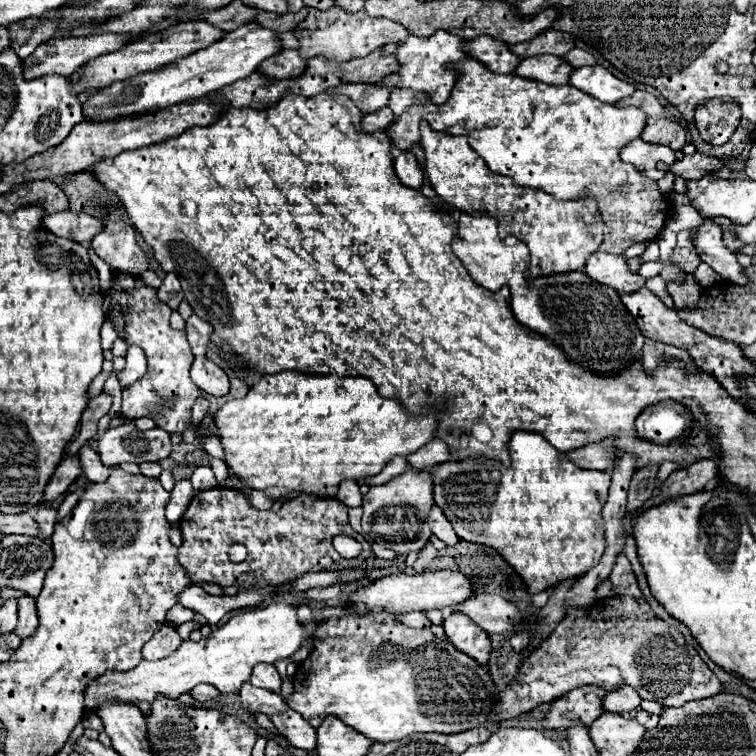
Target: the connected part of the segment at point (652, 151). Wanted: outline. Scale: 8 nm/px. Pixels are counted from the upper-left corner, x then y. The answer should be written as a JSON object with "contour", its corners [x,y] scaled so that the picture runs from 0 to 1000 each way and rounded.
{"contour":[[[840,183],[837,188],[832,188],[824,198],[821,198],[821,212],[837,217],[840,222],[848,225],[856,220],[866,220],[869,214],[880,214],[880,217],[890,217],[893,214],[893,201],[888,201],[888,196],[877,196],[877,193],[866,193],[866,190],[856,190],[845,183]]]}

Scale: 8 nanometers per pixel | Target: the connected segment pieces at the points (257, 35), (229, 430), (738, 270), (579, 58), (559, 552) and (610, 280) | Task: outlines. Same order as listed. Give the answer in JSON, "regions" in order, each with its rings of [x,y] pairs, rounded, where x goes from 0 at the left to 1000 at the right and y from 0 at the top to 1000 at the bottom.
{"regions":[[[[327,29],[316,34],[313,40],[303,42],[298,50],[287,53],[276,63],[269,63],[263,69],[255,69],[253,74],[242,79],[231,79],[216,90],[208,90],[202,95],[181,98],[176,103],[152,108],[131,122],[126,127],[118,127],[107,140],[110,140],[110,153],[120,161],[142,161],[152,156],[168,156],[168,153],[181,153],[181,151],[194,151],[205,146],[216,146],[231,138],[242,138],[250,132],[269,130],[284,119],[292,119],[295,114],[303,114],[319,103],[332,101],[340,87],[369,69],[369,53],[366,45],[343,34],[340,29]]],[[[372,492],[372,495],[361,495],[361,497],[348,497],[321,526],[306,529],[292,542],[287,542],[284,550],[282,550],[282,561],[287,566],[287,577],[292,579],[292,590],[295,590],[295,598],[298,598],[298,614],[313,627],[313,632],[321,635],[321,648],[324,651],[345,648],[361,664],[380,659],[385,651],[422,656],[422,659],[443,659],[446,646],[448,646],[448,640],[454,635],[459,635],[459,632],[475,635],[475,632],[501,627],[507,622],[507,616],[520,603],[541,603],[541,601],[552,598],[557,590],[562,590],[575,577],[575,566],[578,566],[575,548],[570,548],[570,550],[549,550],[549,553],[538,550],[533,545],[533,537],[525,529],[504,526],[501,519],[496,516],[493,505],[485,503],[485,500],[478,500],[478,497],[472,497],[472,500],[467,500],[467,497],[451,500],[451,497],[443,497],[443,495],[435,495],[435,497],[425,500],[425,497],[406,497],[406,495],[393,495],[393,492]]],[[[933,291],[922,307],[917,310],[917,325],[925,336],[925,341],[938,349],[956,370],[964,370],[970,376],[985,376],[983,354],[978,352],[972,333],[967,333],[954,315],[951,296]]],[[[758,63],[755,69],[750,69],[750,71],[745,74],[745,79],[747,79],[755,90],[769,90],[769,87],[782,87],[782,85],[787,85],[787,77],[784,77],[779,69],[769,66],[769,63]]],[[[687,571],[676,577],[673,601],[673,619],[665,619],[660,611],[644,606],[623,606],[575,616],[570,622],[575,667],[586,675],[610,714],[657,728],[692,765],[700,786],[718,783],[745,767],[774,762],[787,746],[792,746],[803,722],[795,672],[803,664],[808,627],[771,624],[769,619],[761,619],[745,598],[716,582],[708,571]]],[[[787,333],[776,349],[774,362],[790,370],[792,376],[808,378],[821,389],[837,389],[853,378],[853,368],[845,362],[835,362],[824,339],[808,339],[800,333]]]]}

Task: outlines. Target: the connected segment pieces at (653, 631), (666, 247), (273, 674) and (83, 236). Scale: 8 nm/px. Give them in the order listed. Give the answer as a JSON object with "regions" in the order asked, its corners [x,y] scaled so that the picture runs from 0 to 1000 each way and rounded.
{"regions":[[[[808,788],[808,791],[790,794],[782,804],[755,807],[739,823],[739,828],[729,836],[729,841],[724,847],[718,847],[702,862],[702,868],[692,876],[692,881],[687,884],[687,889],[676,899],[676,905],[660,915],[660,926],[649,942],[657,950],[647,950],[642,960],[649,963],[649,960],[660,958],[663,952],[684,950],[694,942],[702,942],[713,931],[742,923],[745,918],[750,918],[766,907],[792,907],[803,915],[811,915],[827,905],[840,910],[851,926],[866,926],[877,934],[901,934],[906,929],[938,923],[938,921],[946,921],[954,915],[954,905],[951,905],[948,894],[933,881],[933,876],[922,865],[922,860],[906,849],[906,844],[898,833],[893,833],[890,828],[877,823],[872,815],[866,815],[866,810],[856,799],[856,794],[851,794],[851,791],[840,794],[837,788]]],[[[877,302],[872,315],[869,315],[869,323],[874,328],[874,344],[885,344],[888,336],[890,336],[890,328],[893,328],[893,320],[896,320],[896,310],[888,307],[885,302]]],[[[340,878],[335,884],[329,902],[340,910],[351,910],[351,913],[358,913],[358,915],[366,915],[366,918],[372,915],[372,894],[369,894],[369,889],[364,886],[361,878]]],[[[83,278],[83,280],[57,286],[54,299],[60,304],[70,307],[73,312],[91,315],[91,317],[104,320],[104,323],[120,320],[123,312],[136,304],[136,296],[131,288],[123,288],[115,283],[99,283],[94,278]]]]}

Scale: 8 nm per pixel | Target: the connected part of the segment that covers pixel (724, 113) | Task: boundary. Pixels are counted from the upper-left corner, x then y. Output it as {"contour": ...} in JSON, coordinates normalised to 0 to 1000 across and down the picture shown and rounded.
{"contour":[[[943,130],[919,143],[919,167],[940,193],[959,190],[980,161],[980,143],[972,132]]]}

